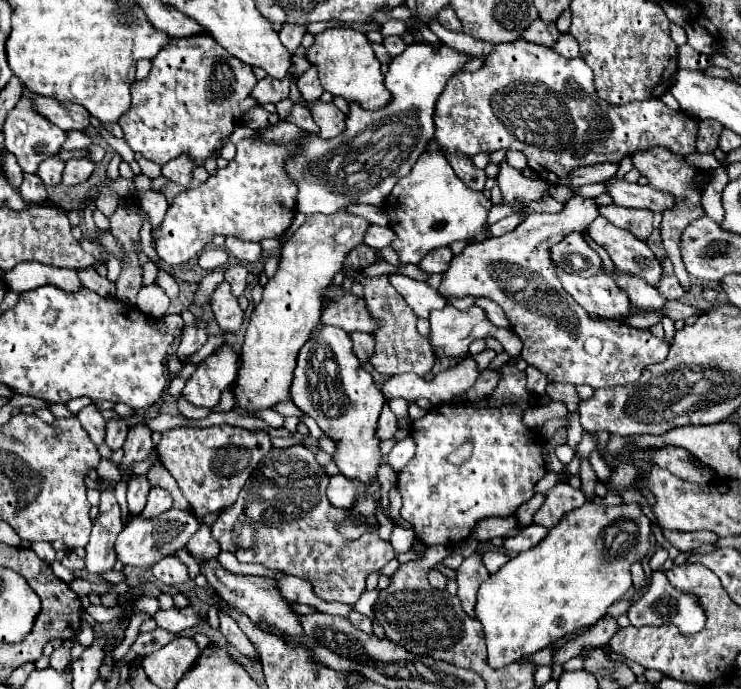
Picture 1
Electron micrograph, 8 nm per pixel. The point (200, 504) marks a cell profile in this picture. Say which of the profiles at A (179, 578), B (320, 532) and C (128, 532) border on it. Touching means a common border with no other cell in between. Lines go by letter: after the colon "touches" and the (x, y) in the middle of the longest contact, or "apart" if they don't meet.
A: apart
B: touches (245, 482)
C: touches (194, 515)

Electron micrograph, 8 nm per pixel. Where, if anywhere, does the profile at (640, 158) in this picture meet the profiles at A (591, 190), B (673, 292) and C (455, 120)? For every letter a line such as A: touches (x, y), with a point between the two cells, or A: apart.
A: apart
B: touches (680, 282)
C: touches (660, 146)

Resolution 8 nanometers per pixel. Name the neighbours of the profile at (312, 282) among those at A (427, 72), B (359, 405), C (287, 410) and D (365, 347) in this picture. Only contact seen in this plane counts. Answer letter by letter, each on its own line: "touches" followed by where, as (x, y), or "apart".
A: touches (341, 210)
B: touches (294, 369)
C: touches (280, 402)
D: apart

